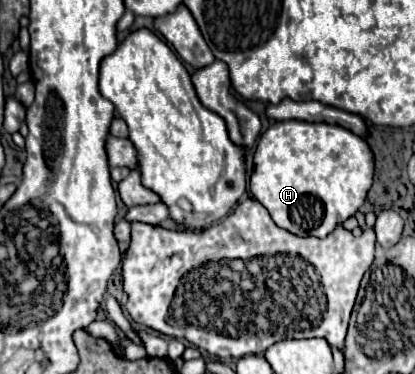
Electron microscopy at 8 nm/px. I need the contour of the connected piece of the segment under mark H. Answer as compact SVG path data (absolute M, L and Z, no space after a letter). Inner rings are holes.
M297 119L273 123L259 137L253 165L255 167L249 179L253 199L257 199L269 211L277 227L301 237L327 237L337 225L359 211L373 183L373 153L367 141L349 129L329 123L309 123Z

